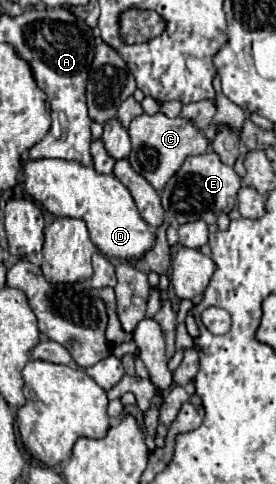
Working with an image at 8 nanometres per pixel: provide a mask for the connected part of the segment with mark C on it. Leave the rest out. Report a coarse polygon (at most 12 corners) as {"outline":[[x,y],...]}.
{"outline":[[141,114],[131,168],[161,192],[211,140],[189,118]]}

